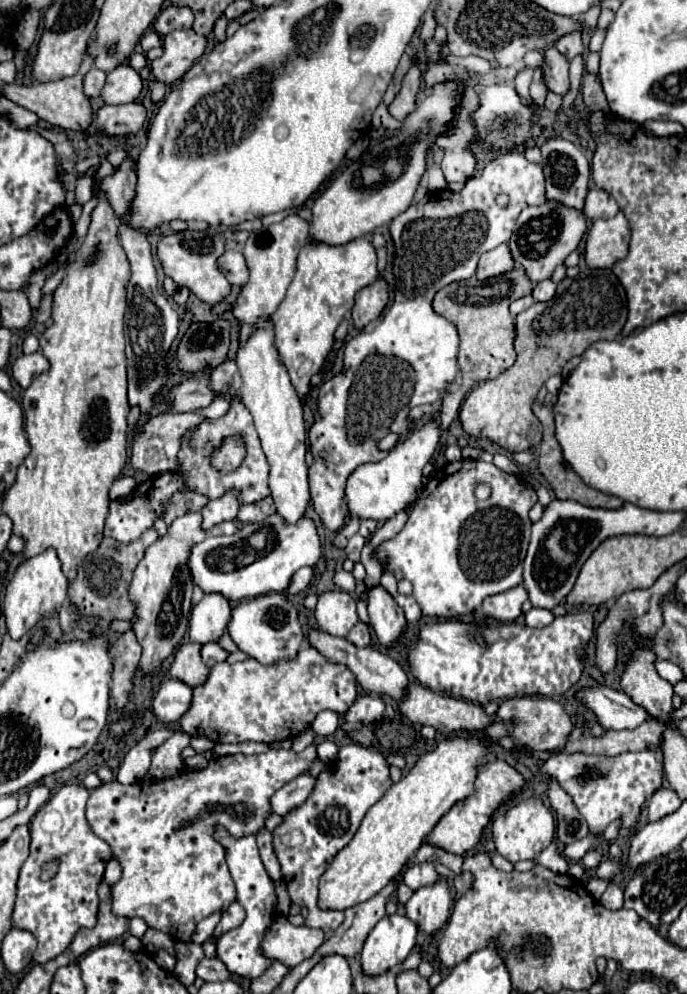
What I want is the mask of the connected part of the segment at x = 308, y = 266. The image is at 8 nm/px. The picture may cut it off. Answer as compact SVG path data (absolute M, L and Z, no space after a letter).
M357 238L343 246L309 240L301 248L297 272L289 284L287 296L273 314L277 332L275 344L299 396L309 392L309 380L319 372L323 360L333 348L333 332L341 324L345 312L353 308L355 294L363 286L375 282L377 276L377 252L369 238Z

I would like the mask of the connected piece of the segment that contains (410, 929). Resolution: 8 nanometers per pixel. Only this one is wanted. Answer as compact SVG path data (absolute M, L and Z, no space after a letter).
M389 914L369 932L359 962L365 974L377 976L401 964L415 946L417 924L403 914Z

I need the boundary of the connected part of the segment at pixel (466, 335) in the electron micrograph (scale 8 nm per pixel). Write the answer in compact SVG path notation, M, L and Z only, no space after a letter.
M517 264L513 270L493 276L493 280L459 280L451 282L443 290L435 294L433 308L437 314L445 316L447 320L457 324L461 348L459 348L459 366L463 374L463 384L453 388L451 394L447 394L440 407L441 428L448 430L451 422L458 416L461 400L473 388L477 382L485 382L491 378L497 378L507 368L511 368L517 360L513 340L515 340L515 320L509 314L509 304L513 300L519 300L523 296L529 296L533 290L531 280L525 276L525 270Z

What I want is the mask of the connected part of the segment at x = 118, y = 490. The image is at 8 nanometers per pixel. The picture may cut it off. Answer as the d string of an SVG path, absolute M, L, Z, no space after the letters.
M119 478L119 480L115 480L115 484L111 486L111 500L115 500L115 498L119 498L119 496L125 496L125 494L129 494L129 492L133 492L135 490L135 480L133 478Z

